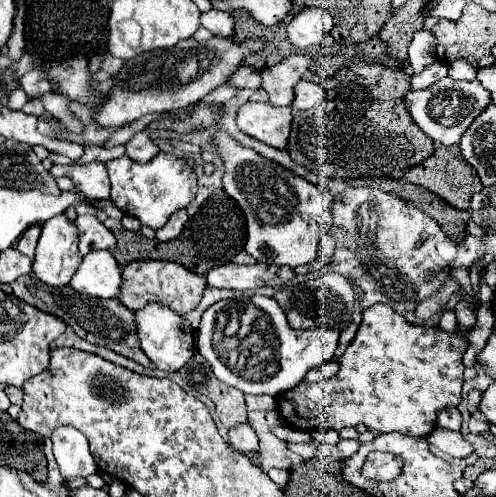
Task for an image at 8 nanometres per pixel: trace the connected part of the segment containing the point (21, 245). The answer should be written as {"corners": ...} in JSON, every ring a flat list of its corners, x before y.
{"corners":[[32,225,24,231,24,235,20,237,18,241,18,251,28,255,30,259,34,257,34,249,36,249,36,243,38,243,38,237,40,237,40,225]]}

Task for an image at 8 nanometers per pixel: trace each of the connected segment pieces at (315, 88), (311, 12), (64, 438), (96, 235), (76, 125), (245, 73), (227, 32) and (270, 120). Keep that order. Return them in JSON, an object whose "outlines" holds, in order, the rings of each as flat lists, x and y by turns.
{"outlines":[[[300,81,294,87,294,103,292,103,292,107,296,111,306,111,306,109,316,107,320,101,324,101,324,97,326,97,326,91,324,91,322,85,312,83,312,81]],[[304,9,288,23,288,39,292,45,306,49,320,43,320,39,330,33,332,17,324,9]],[[62,425,54,429,52,443,54,443,54,457,58,461,62,477,72,479,96,473,96,463,88,449,88,439,76,427]],[[82,215,76,219,76,229,80,237,80,253,86,255,96,249,110,249,114,245,114,235,104,223,94,215]],[[45,93,36,97,43,102,46,111,64,122,72,131,82,134,79,119,69,110,70,100,58,93]],[[240,67,234,71,232,77,228,77,226,85,238,87,238,89,258,89,260,87,260,73,250,67]],[[210,9,210,11,202,13,200,21,208,31,212,31,218,37,232,37,232,33,234,33,234,19,228,11]],[[248,101,242,107,238,107,236,123,246,135,276,149,284,149,290,135,292,109]]]}

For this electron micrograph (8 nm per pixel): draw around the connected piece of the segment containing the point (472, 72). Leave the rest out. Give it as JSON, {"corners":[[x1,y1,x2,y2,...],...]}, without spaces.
{"corners":[[458,59,458,61,454,61,454,63,448,65,448,77,472,81,472,79,476,79,476,69,472,65,468,65,466,61,460,61]]}

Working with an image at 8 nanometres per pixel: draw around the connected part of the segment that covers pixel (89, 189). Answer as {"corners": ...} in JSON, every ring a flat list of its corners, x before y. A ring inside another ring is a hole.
{"corners":[[70,163,70,165,54,165,50,169,54,177,70,177,72,183,78,187,78,191,86,199,108,199,110,197,110,185,104,163]]}

